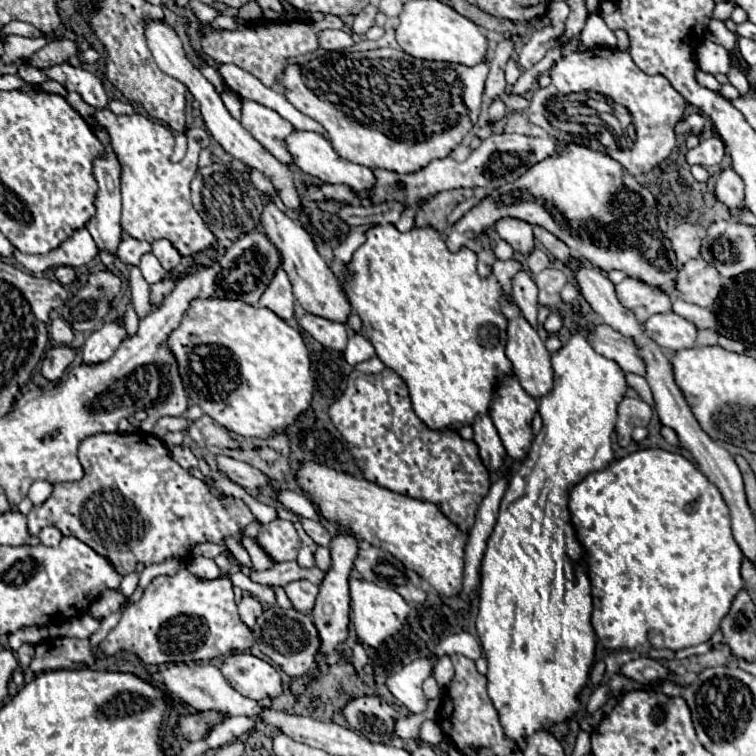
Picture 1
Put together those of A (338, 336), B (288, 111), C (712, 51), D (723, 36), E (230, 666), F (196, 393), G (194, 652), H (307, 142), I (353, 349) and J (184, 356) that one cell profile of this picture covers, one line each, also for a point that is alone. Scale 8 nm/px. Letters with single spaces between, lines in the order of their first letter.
A
B
C
D
E
F J
G
H
I

